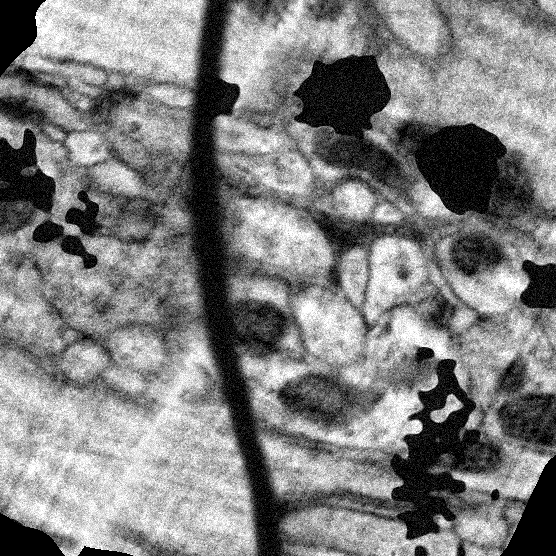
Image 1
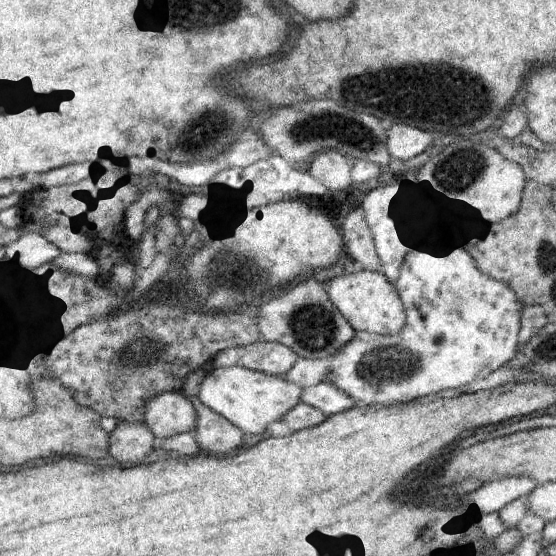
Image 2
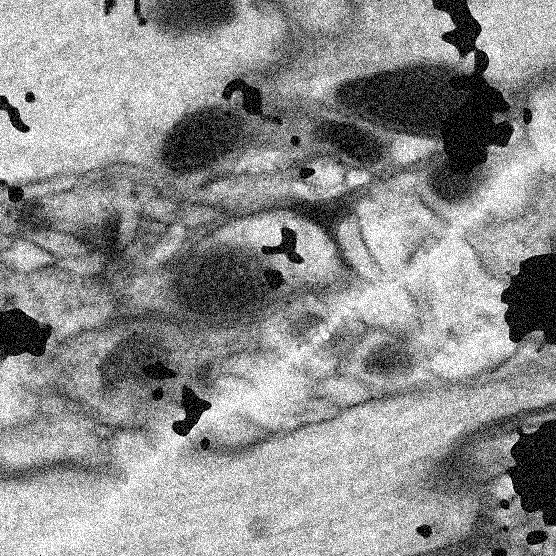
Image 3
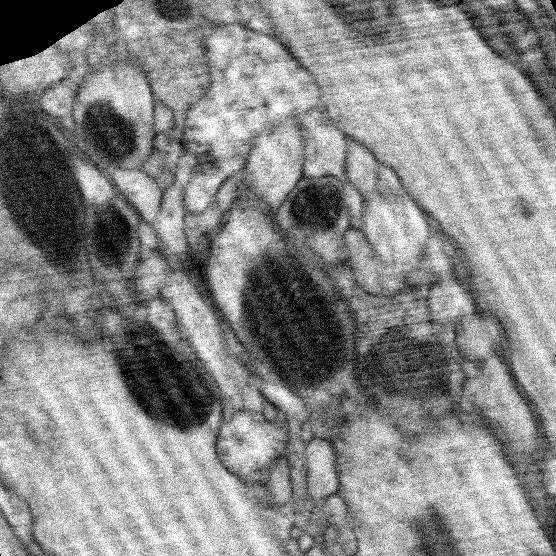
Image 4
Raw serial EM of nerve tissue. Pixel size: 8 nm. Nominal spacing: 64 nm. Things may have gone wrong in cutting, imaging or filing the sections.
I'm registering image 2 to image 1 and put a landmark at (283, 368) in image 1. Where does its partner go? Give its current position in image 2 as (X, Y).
(346, 352)

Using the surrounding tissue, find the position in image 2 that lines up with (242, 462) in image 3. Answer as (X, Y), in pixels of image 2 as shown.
(235, 469)

